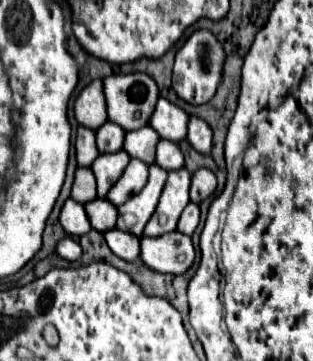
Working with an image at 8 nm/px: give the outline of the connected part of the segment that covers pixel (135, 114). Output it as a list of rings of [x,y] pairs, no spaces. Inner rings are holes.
[[[142,72],[120,74],[104,78],[104,96],[108,120],[130,132],[148,124],[158,100],[158,86]]]

